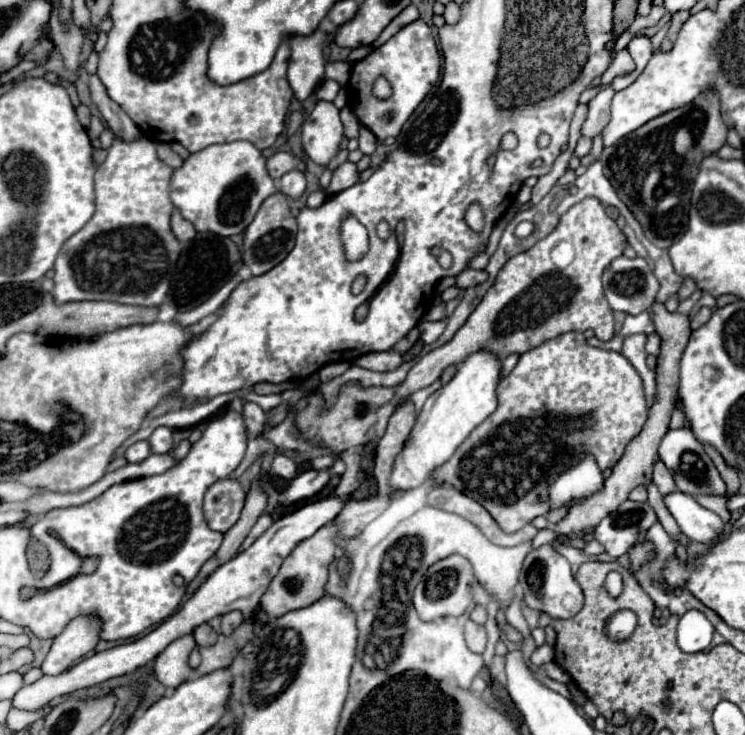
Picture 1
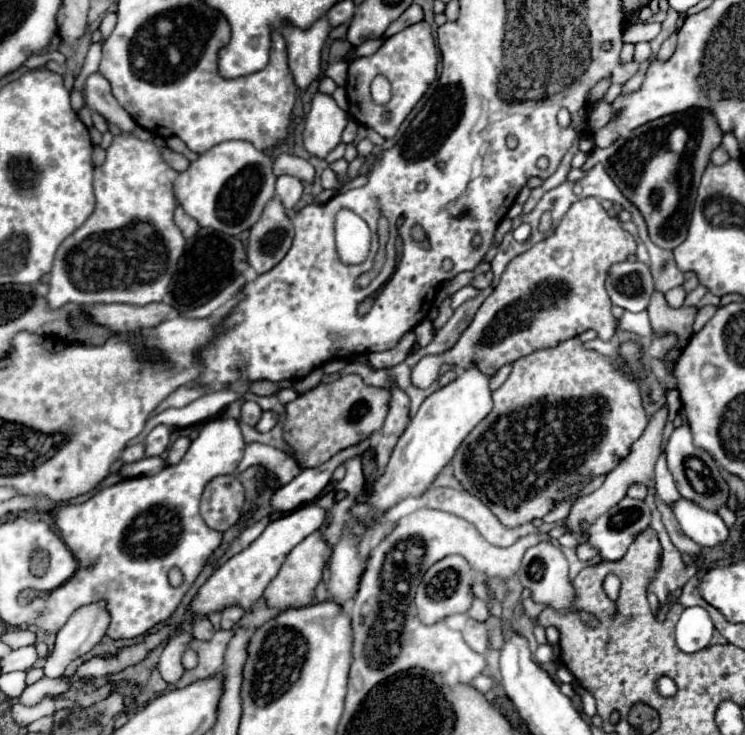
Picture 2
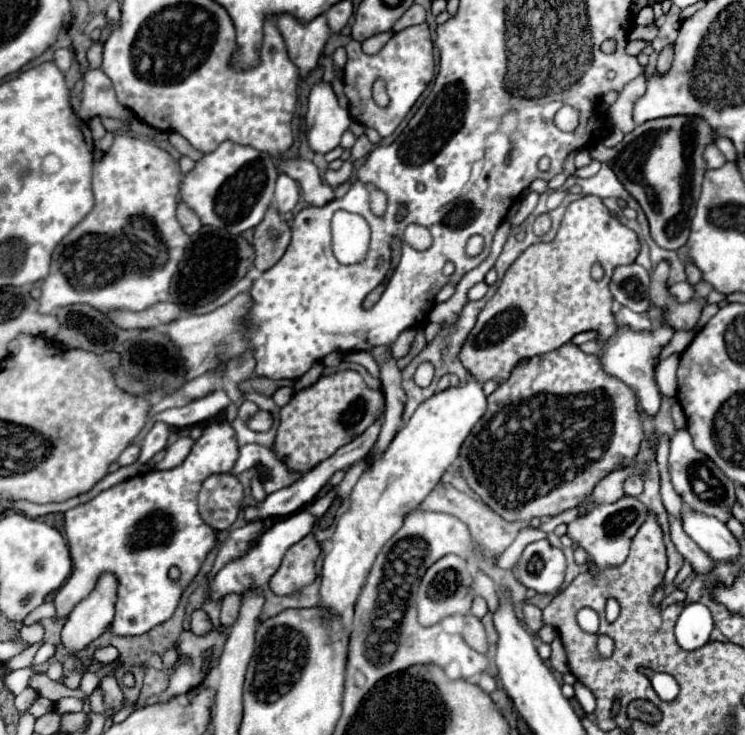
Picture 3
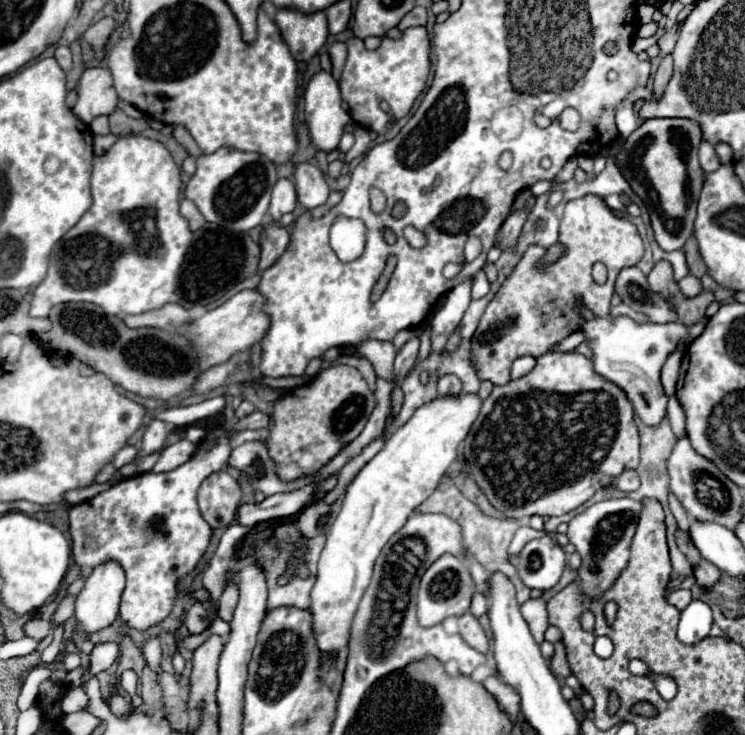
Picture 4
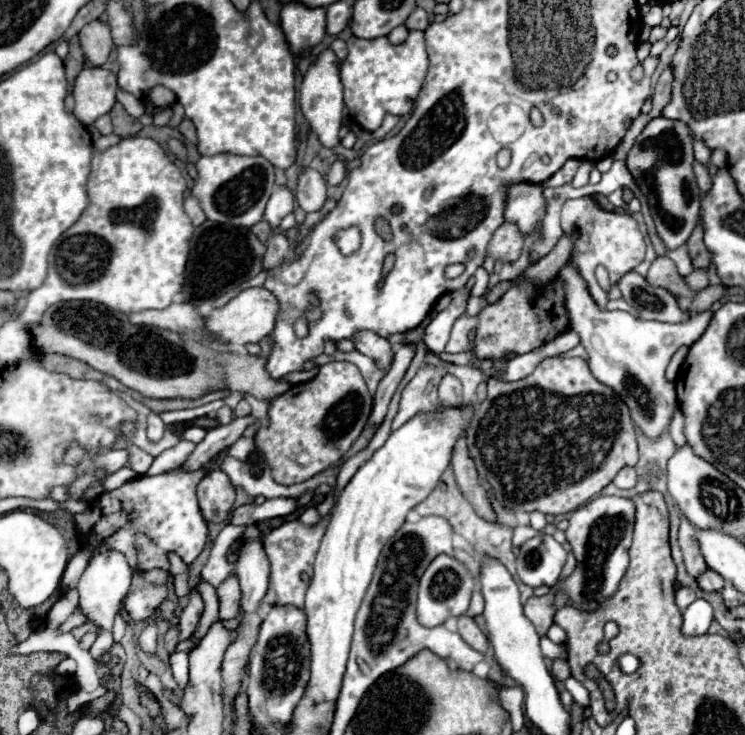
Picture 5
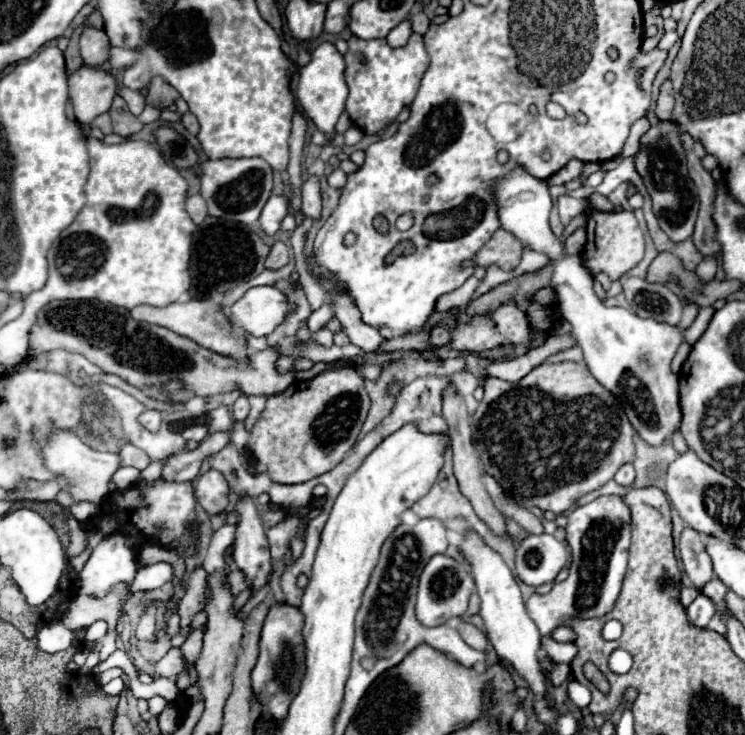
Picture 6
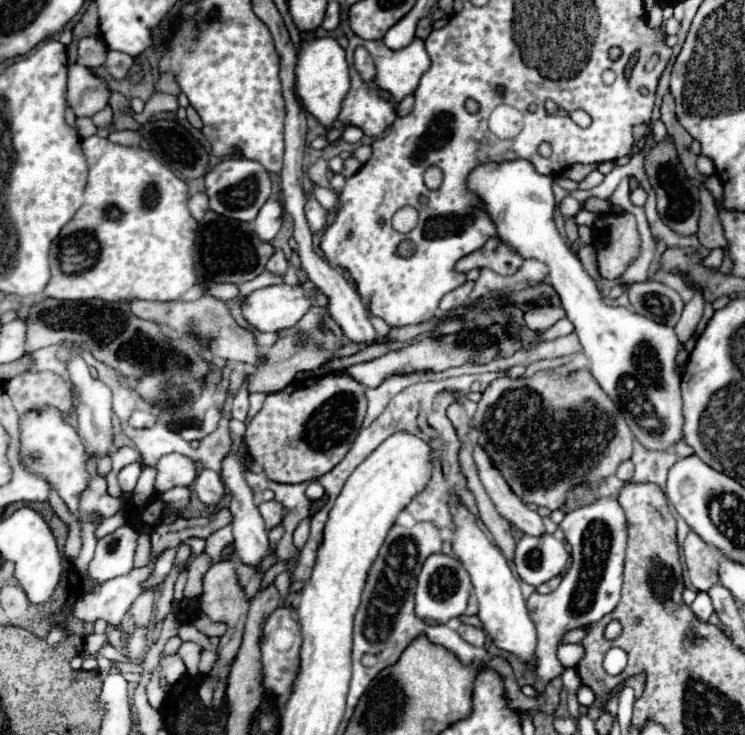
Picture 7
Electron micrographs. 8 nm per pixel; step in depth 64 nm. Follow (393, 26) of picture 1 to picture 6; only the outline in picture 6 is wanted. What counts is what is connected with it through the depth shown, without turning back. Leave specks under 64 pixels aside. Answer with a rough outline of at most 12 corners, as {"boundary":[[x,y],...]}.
{"boundary":[[424,12],[412,16],[412,30],[424,36],[430,20]]}

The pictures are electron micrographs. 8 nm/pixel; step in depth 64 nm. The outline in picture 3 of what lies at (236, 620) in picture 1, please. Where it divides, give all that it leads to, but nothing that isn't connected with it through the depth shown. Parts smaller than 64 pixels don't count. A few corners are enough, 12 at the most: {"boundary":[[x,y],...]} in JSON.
{"boundary":[[228,594],[222,598],[220,622],[230,626],[240,608],[240,596]]}

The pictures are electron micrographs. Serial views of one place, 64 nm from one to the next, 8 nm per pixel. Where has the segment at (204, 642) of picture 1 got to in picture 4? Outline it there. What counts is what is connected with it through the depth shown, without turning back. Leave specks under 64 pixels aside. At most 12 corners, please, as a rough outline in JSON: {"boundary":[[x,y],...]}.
{"boundary":[[194,602],[182,624],[190,634],[206,630],[206,608]]}

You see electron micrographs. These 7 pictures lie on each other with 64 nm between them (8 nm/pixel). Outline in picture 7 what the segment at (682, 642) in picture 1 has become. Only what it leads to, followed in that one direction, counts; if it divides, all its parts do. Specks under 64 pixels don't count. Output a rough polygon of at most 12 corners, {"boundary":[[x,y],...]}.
{"boundary":[[698,592],[692,610],[700,620],[708,620],[714,612],[710,596]]}

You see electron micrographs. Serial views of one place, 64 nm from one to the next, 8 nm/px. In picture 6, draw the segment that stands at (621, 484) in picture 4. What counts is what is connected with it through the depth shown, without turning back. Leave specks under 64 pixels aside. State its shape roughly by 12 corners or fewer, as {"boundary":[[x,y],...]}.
{"boundary":[[624,466],[616,472],[614,480],[622,486],[632,486],[634,466]]}

